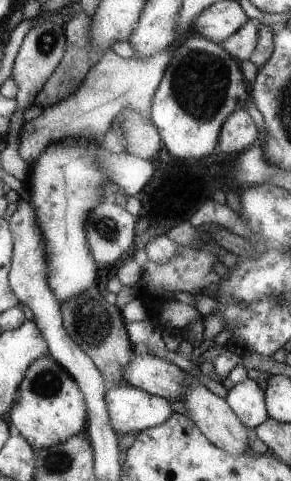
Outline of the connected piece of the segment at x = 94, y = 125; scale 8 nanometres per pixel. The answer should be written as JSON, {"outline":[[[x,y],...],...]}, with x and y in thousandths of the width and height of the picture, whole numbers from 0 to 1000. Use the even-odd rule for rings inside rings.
{"outline":[[[588,98],[515,119],[457,116],[426,123],[388,102],[361,102],[347,125],[302,146],[258,195],[192,218],[148,225],[127,245],[82,256],[58,304],[65,324],[110,339],[179,295],[278,281],[347,289],[368,279],[392,243],[423,227],[454,227],[515,249],[522,212],[595,104],[598,98]]]}

